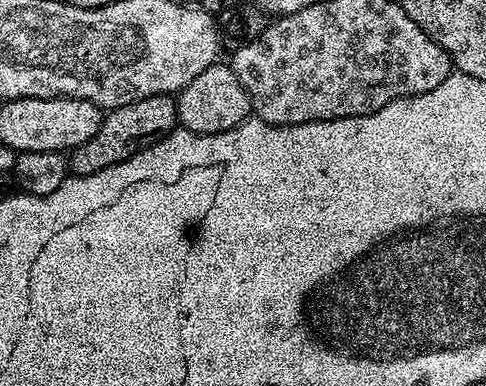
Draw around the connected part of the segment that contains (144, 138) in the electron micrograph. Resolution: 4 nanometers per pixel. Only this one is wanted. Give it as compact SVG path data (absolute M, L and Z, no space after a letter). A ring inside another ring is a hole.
M155 94L116 106L101 117L98 132L90 136L90 140L78 144L67 155L71 173L90 176L94 172L102 172L102 168L110 168L110 164L137 154L145 143L151 144L166 137L177 129L177 126L176 98L170 94Z

